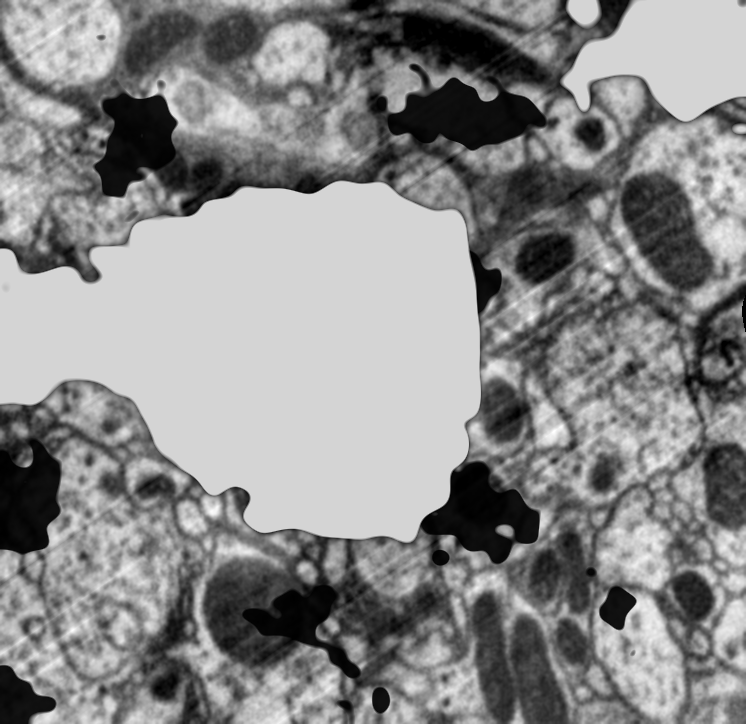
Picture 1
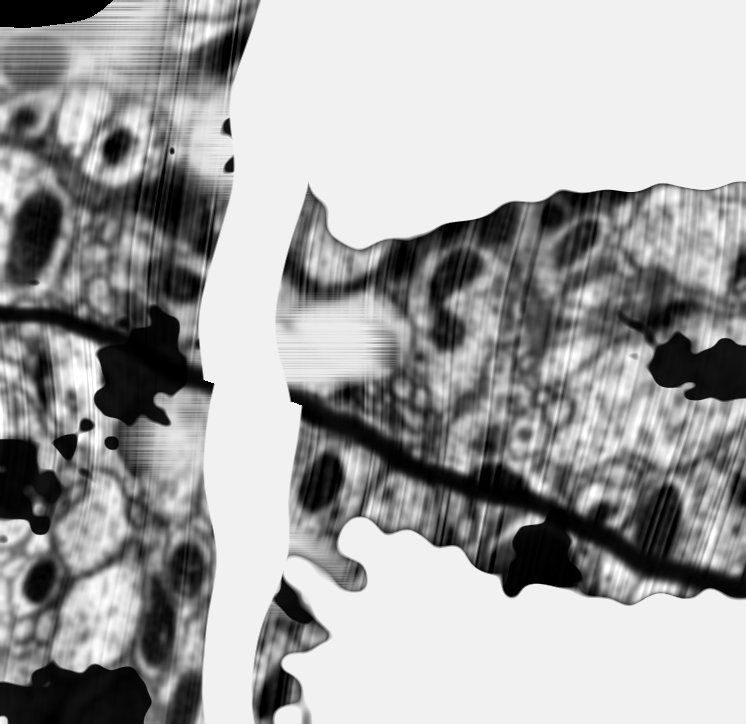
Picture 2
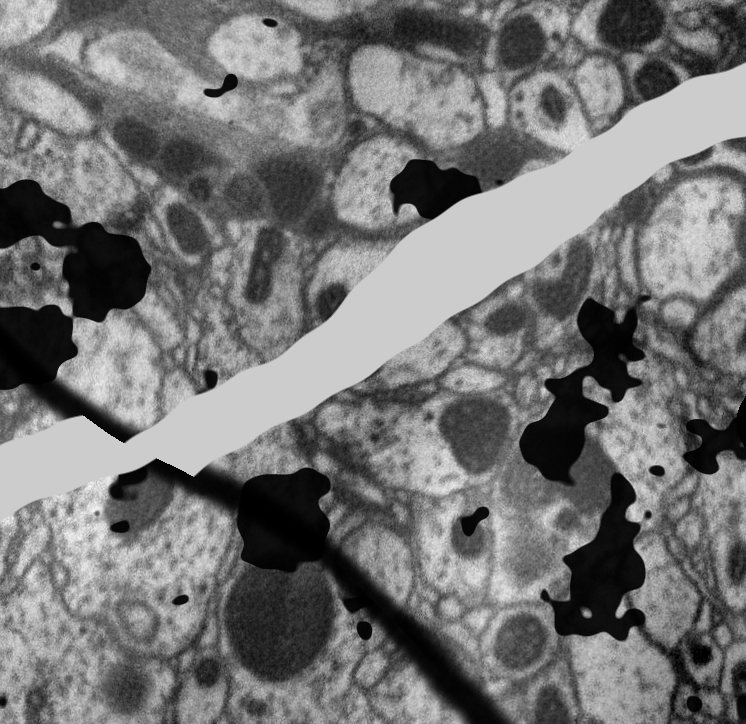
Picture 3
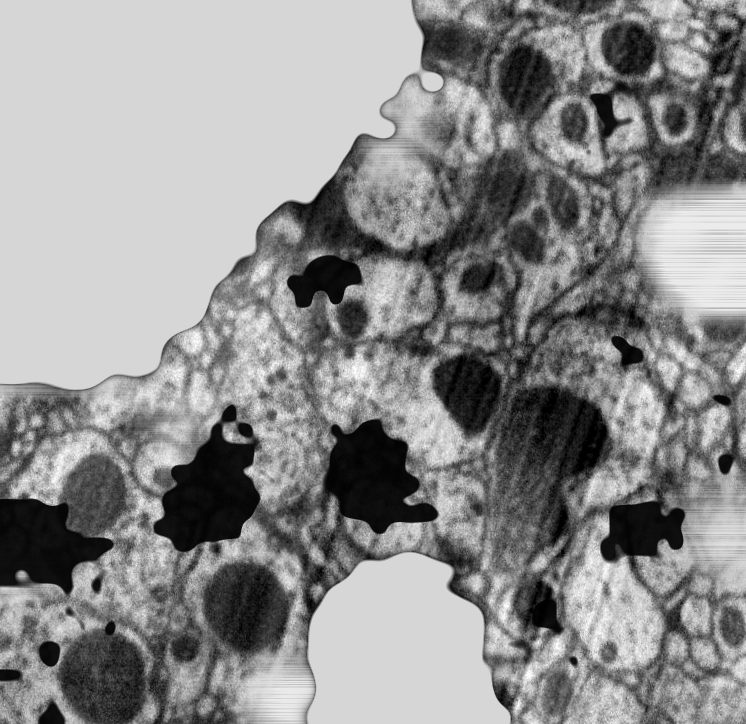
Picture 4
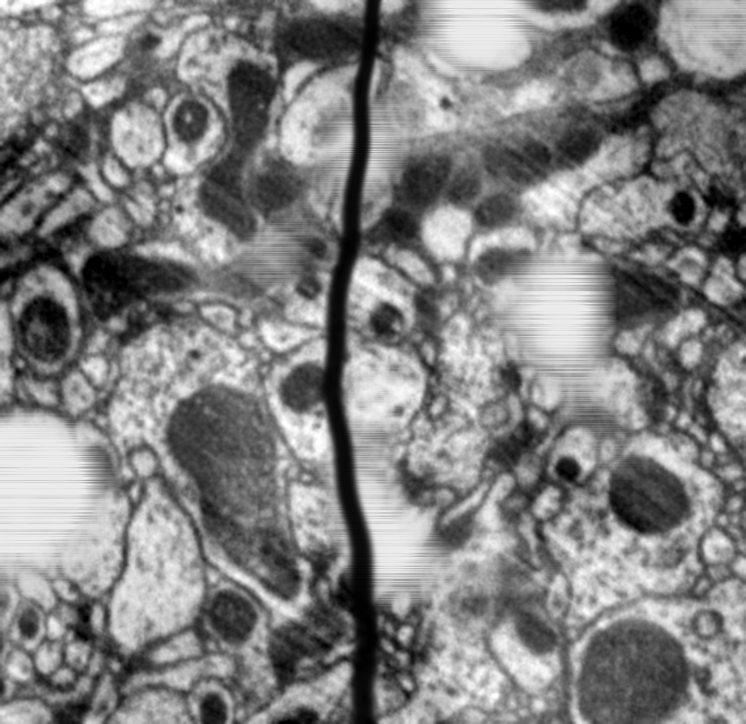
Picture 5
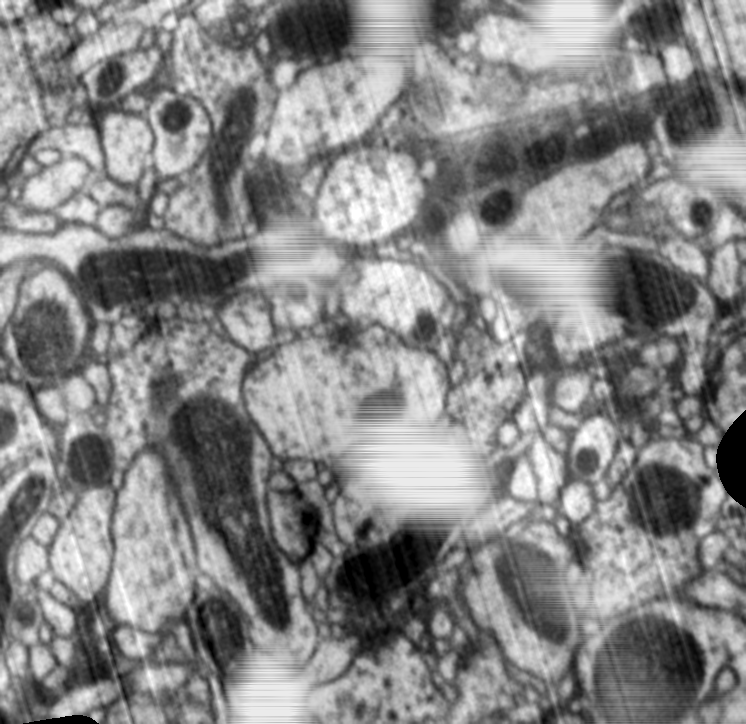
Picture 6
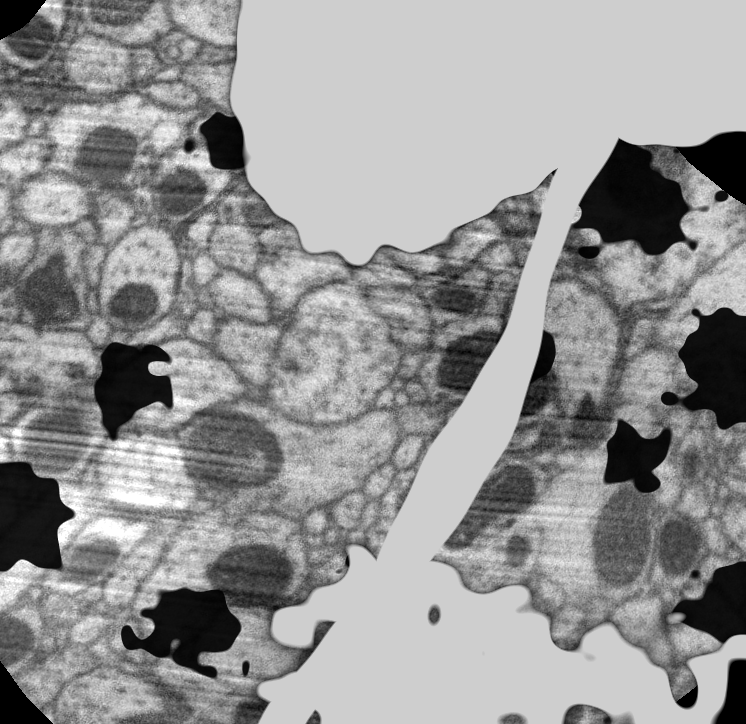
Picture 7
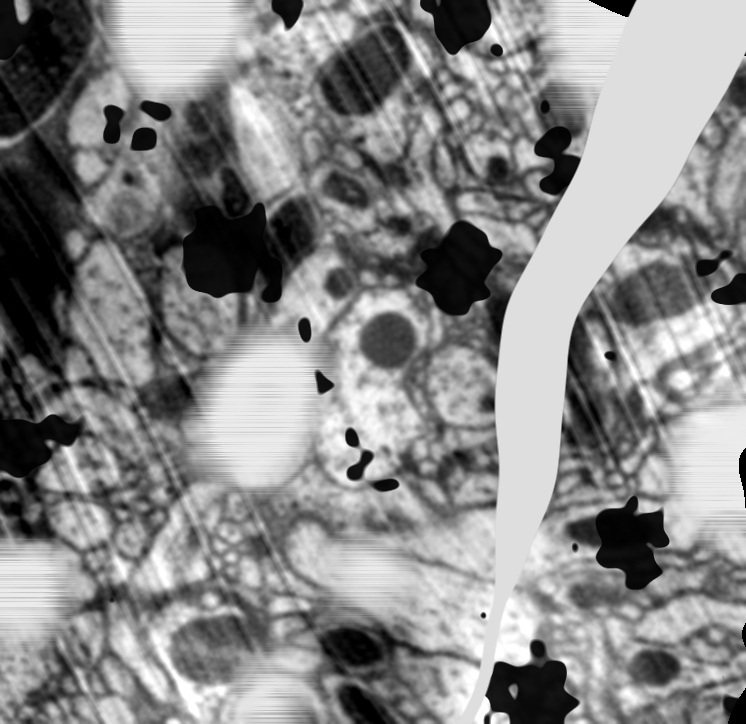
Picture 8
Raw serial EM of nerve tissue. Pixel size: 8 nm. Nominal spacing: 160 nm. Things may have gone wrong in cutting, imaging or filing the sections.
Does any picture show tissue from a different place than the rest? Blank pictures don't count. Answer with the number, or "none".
7

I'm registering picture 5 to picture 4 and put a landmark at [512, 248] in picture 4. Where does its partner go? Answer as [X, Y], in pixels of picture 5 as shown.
[254, 249]

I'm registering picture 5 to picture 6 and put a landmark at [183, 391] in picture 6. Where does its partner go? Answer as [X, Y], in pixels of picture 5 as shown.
[202, 392]

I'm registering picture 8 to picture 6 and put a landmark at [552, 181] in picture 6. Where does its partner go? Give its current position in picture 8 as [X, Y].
[235, 129]

